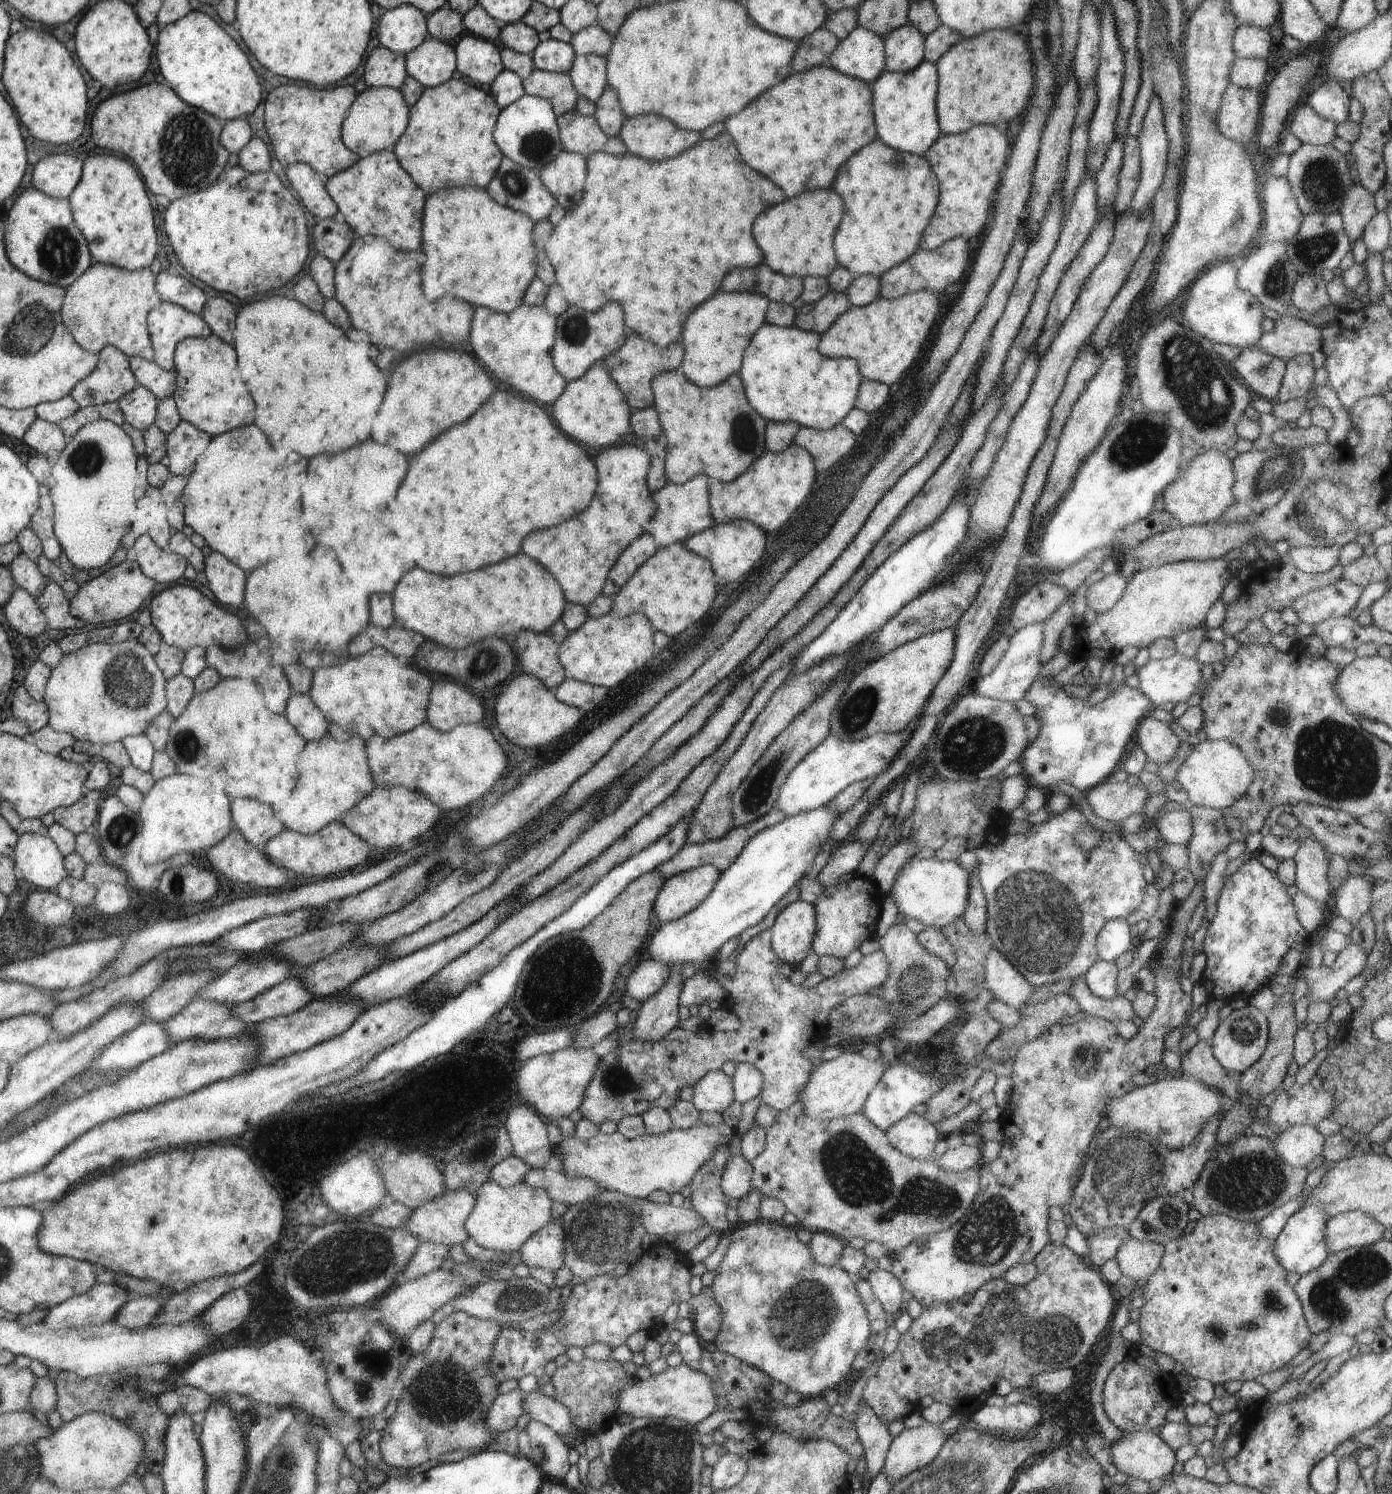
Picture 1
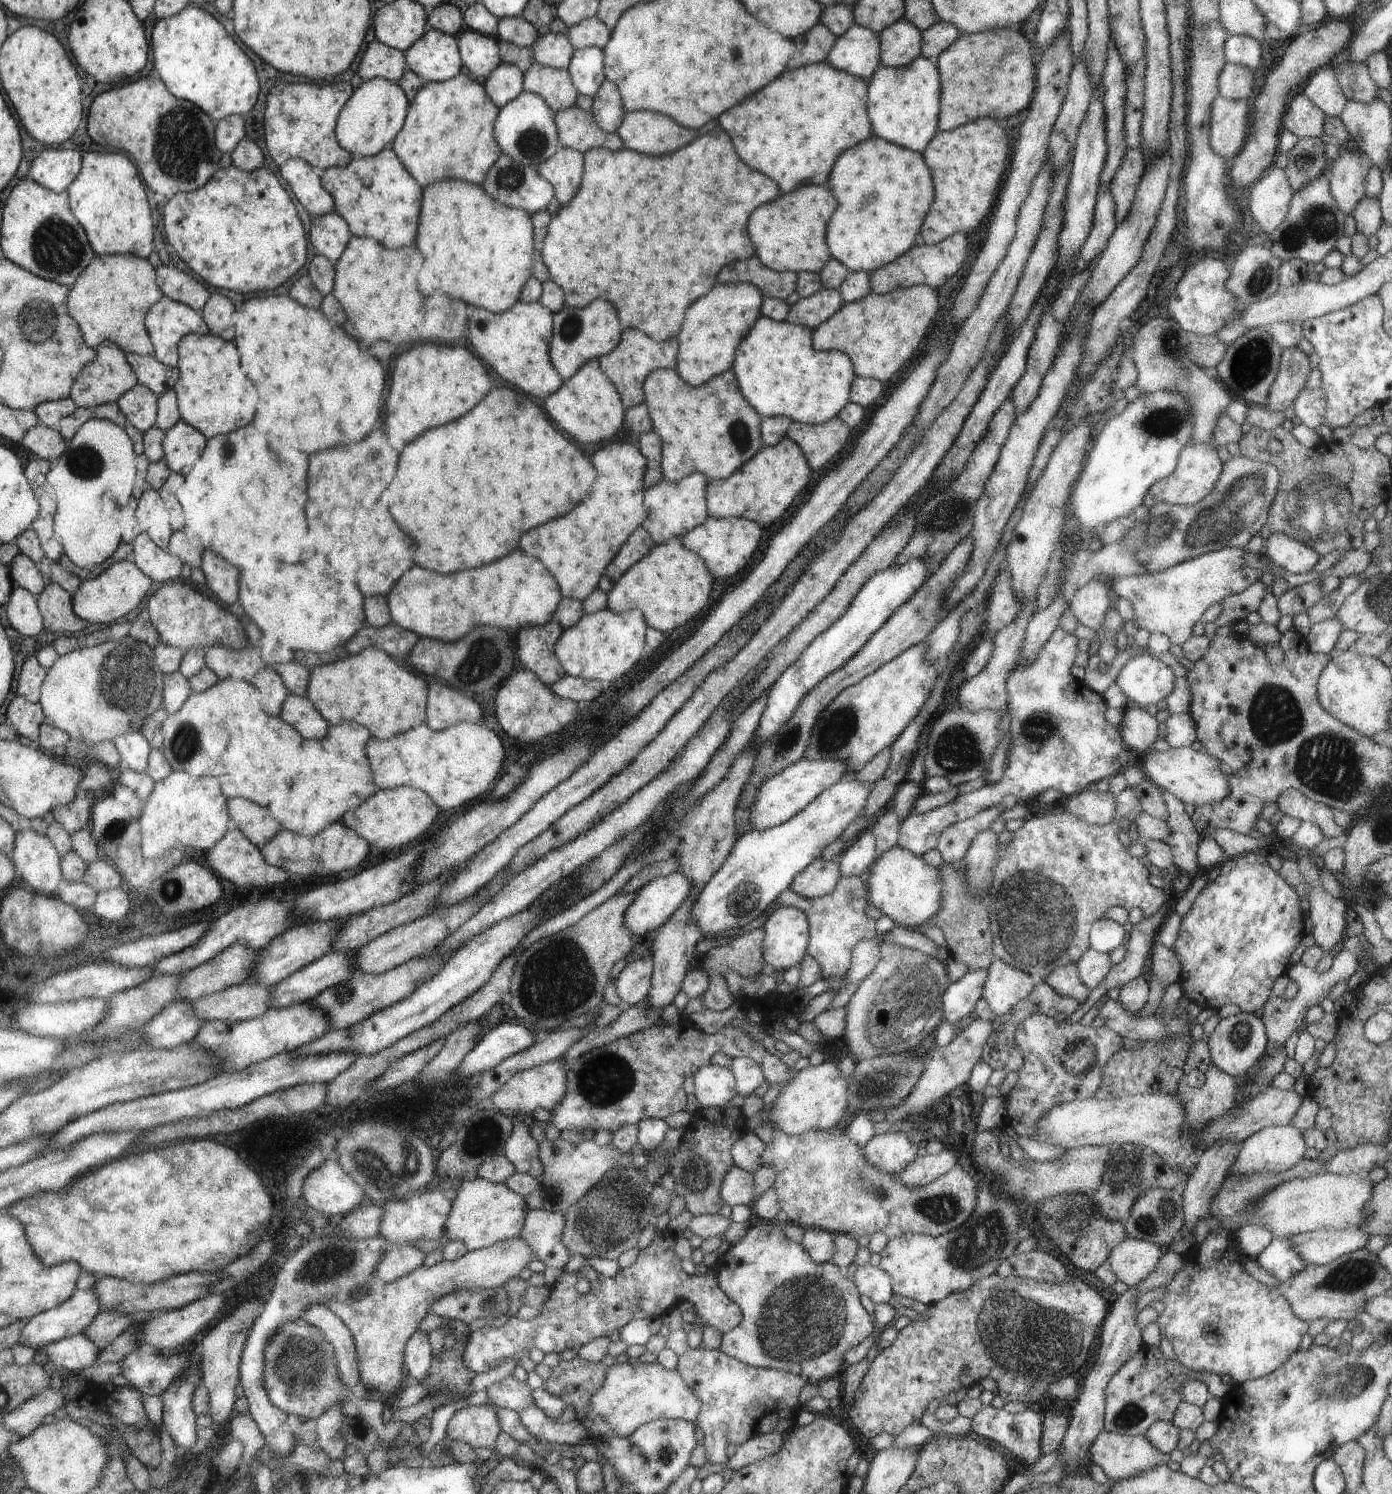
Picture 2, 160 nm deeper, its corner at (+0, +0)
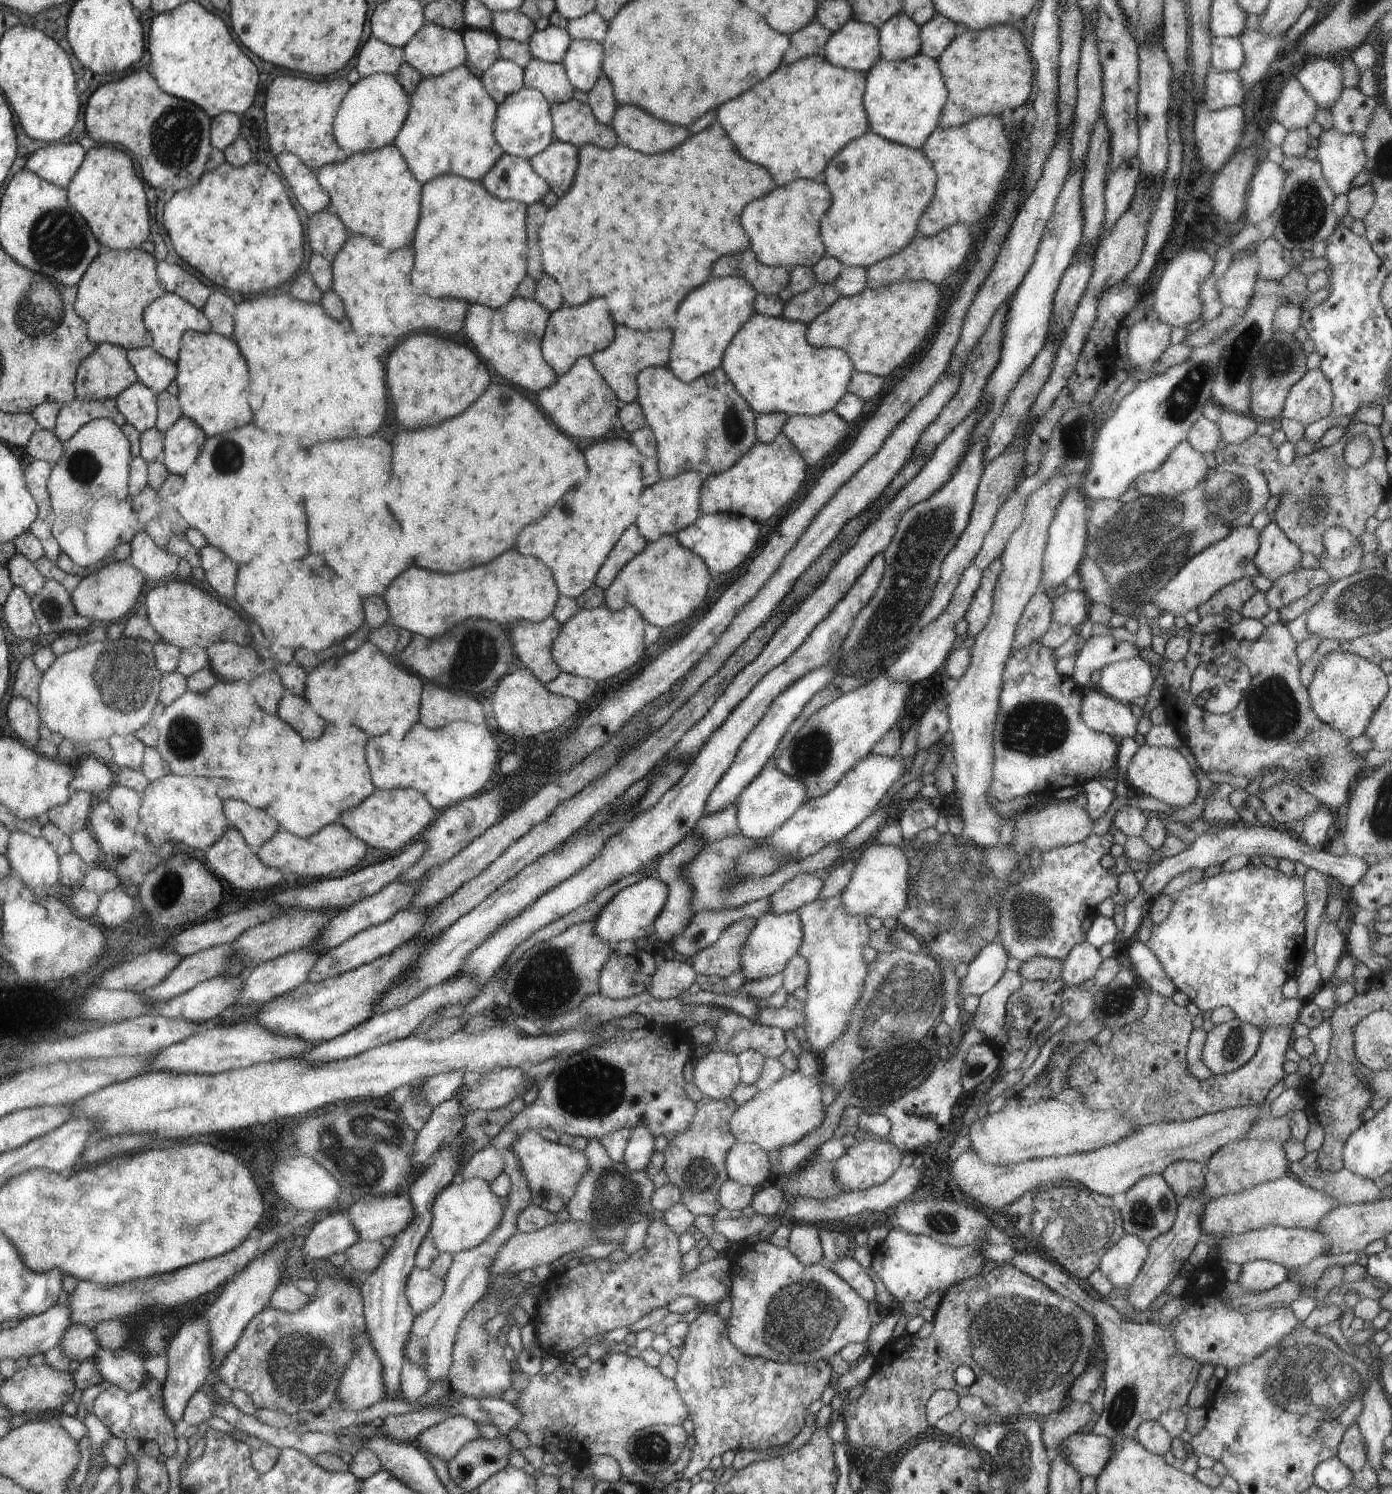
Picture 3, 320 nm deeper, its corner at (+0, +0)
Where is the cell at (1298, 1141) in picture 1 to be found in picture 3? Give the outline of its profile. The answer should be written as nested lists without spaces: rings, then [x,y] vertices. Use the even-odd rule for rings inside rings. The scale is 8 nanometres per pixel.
[[[1240,1139],[1230,1141],[1226,1143],[1221,1149],[1218,1149],[1214,1155],[1212,1155],[1205,1166],[1204,1180],[1205,1180],[1205,1192],[1210,1198],[1218,1198],[1219,1196],[1226,1196],[1237,1192],[1249,1190],[1250,1187],[1268,1182],[1275,1181],[1282,1178],[1289,1173],[1290,1160],[1286,1156],[1283,1143],[1275,1143],[1271,1140],[1250,1140]]]

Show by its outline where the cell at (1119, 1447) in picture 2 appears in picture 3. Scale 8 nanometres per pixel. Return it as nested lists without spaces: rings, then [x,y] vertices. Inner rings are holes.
[[[1080,1432],[1064,1439],[1054,1454],[1059,1452],[1081,1478],[1097,1477],[1111,1459],[1112,1445],[1105,1436]]]

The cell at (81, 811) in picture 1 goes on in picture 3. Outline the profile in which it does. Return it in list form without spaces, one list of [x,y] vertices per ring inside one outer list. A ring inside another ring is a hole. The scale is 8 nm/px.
[[[73,791],[66,804],[52,807],[48,811],[49,822],[57,826],[66,836],[86,828],[92,812],[92,795],[86,791]]]

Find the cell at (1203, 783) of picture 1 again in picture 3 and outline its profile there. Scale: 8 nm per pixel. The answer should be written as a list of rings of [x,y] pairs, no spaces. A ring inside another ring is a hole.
[[[1140,746],[1132,756],[1126,772],[1127,785],[1143,796],[1152,796],[1172,808],[1184,808],[1198,796],[1198,780],[1186,759],[1185,751],[1172,747]]]

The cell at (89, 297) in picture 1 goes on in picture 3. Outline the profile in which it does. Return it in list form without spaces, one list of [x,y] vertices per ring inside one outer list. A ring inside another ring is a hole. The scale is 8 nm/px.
[[[103,249],[77,284],[75,308],[87,324],[87,337],[95,345],[110,343],[125,349],[152,347],[151,331],[143,321],[143,312],[159,296],[167,293],[156,276],[154,254],[144,249],[115,251]]]

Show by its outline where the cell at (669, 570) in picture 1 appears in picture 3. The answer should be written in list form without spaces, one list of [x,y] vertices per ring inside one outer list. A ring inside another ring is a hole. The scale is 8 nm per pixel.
[[[675,535],[649,541],[646,548],[629,560],[605,590],[605,606],[611,610],[635,606],[650,625],[662,629],[678,624],[694,614],[706,596],[710,574],[704,559],[684,548]]]

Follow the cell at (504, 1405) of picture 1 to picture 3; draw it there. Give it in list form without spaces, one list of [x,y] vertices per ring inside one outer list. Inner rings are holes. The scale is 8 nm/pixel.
[[[452,1415],[423,1430],[415,1440],[435,1461],[448,1462],[468,1441],[479,1439],[478,1426],[462,1415]]]

